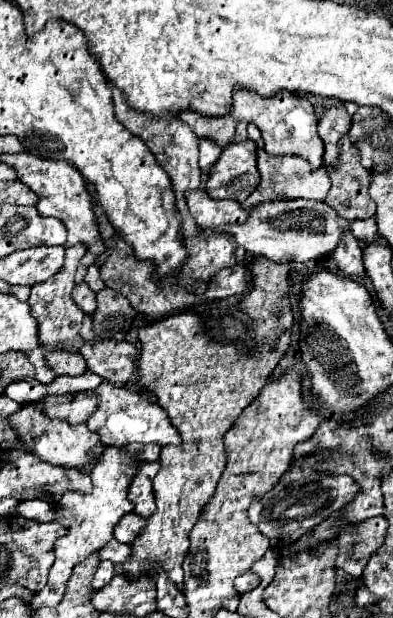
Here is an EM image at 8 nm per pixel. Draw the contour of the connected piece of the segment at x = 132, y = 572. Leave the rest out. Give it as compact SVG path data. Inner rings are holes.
M264 257L254 261L252 269L252 289L242 299L240 309L250 315L252 329L254 329L254 343L230 343L230 341L214 341L210 335L204 333L202 321L194 313L176 313L156 323L144 325L138 331L140 339L140 355L138 355L138 385L152 393L158 405L168 413L172 425L178 429L182 443L180 445L166 445L160 451L160 471L154 477L154 497L156 497L156 511L146 519L146 525L134 539L130 561L120 565L122 575L130 579L140 577L156 577L158 569L164 569L170 581L184 591L184 577L182 577L182 561L188 553L188 531L196 523L200 509L206 501L214 495L216 483L226 467L226 451L224 451L224 433L232 429L236 417L254 401L258 399L262 387L268 383L270 373L280 363L280 359L288 351L290 343L290 329L294 323L294 305L296 293L290 289L288 273L290 261L274 263Z

